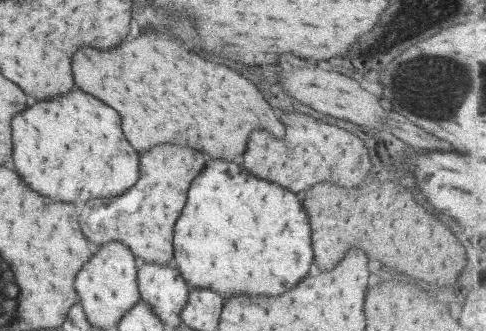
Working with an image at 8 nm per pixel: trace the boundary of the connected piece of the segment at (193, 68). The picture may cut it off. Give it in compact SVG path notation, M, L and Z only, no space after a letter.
M148 31L134 41L120 43L116 49L108 53L104 51L100 55L96 49L82 47L72 57L74 81L84 93L116 109L120 113L120 119L124 117L122 131L138 153L144 153L158 143L176 143L208 153L214 159L218 157L232 161L234 157L242 155L250 133L254 129L264 129L264 121L272 117L272 109L264 103L262 93L248 79L234 73L232 69L214 63L208 65L206 59L202 59L200 55L192 55L184 45L172 41L174 35L168 35L168 41L164 39L166 31Z

